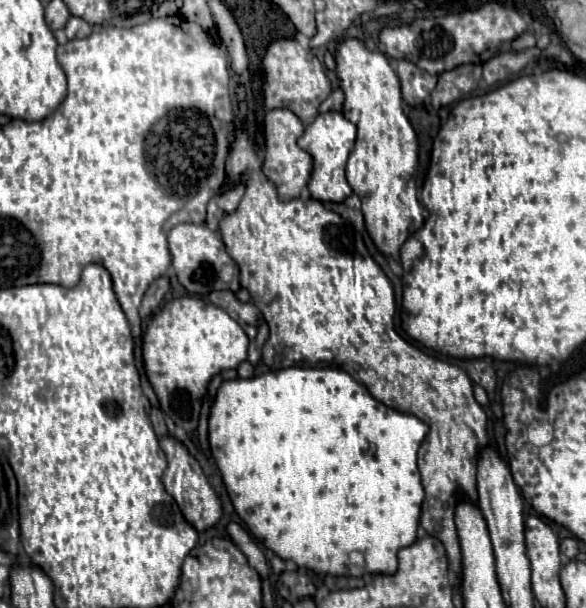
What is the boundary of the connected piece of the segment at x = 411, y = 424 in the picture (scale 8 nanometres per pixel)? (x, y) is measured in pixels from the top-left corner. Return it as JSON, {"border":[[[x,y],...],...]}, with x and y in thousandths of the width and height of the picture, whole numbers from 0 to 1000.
{"border":[[[491,604],[478,610],[461,610],[430,623],[392,623],[382,627],[365,653],[358,686],[355,686],[355,725],[362,752],[379,778],[386,808],[399,827],[403,844],[420,860],[427,877],[464,903],[481,919],[498,919],[509,933],[532,936],[539,942],[560,946],[601,946],[614,949],[614,933],[631,942],[672,942],[679,903],[696,900],[710,890],[710,870],[717,857],[717,831],[724,821],[724,804],[717,798],[717,778],[710,765],[710,745],[730,712],[730,699],[706,683],[683,679],[642,660],[621,633],[604,627],[590,610],[580,607],[522,607],[522,604]]]}

